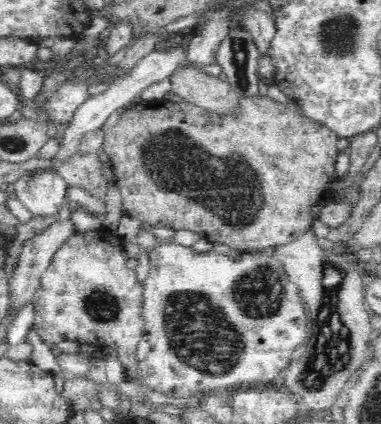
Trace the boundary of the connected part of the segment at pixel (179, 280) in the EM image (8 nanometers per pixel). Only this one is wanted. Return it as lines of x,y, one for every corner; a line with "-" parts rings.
172,241
161,242
154,251
149,251
150,271
144,286
143,315
145,325
143,335
137,345
137,358
139,363
139,380
154,391
160,391
166,396
177,398
190,398
197,393
215,392
228,395
236,390
258,389
270,385
281,371
290,365
292,353
301,344
305,344
310,337
308,313
303,301
300,299
298,286
289,280
282,261
276,260
271,251
267,252
240,252
234,257
220,255
214,251
198,253
191,246
182,246

